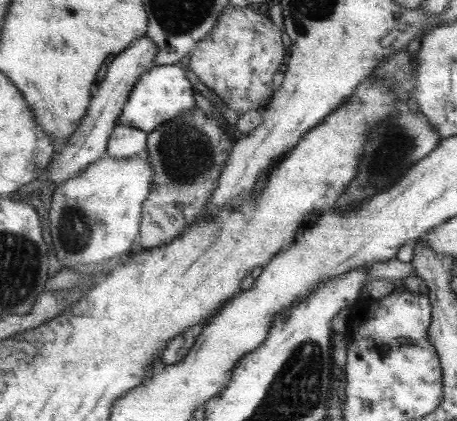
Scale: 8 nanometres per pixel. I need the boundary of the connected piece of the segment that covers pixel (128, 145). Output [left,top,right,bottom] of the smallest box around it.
[108,125,148,159]

